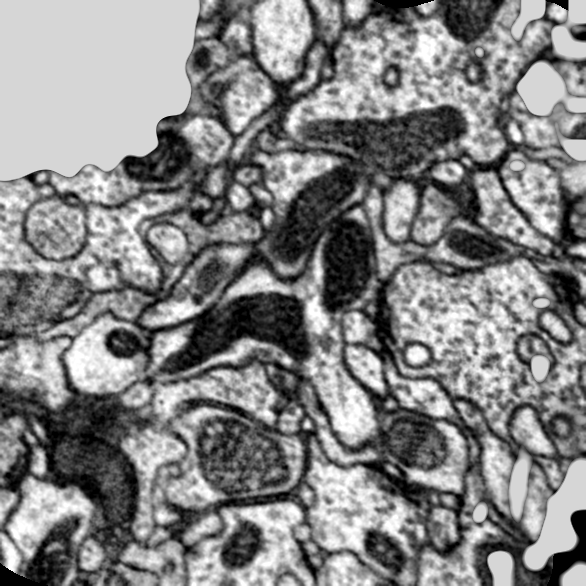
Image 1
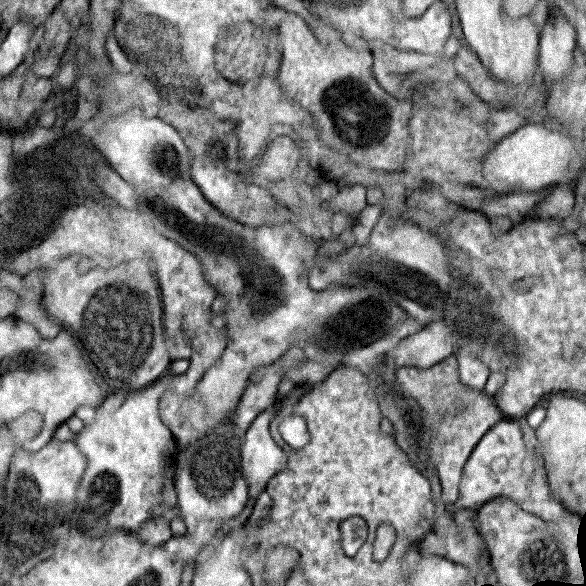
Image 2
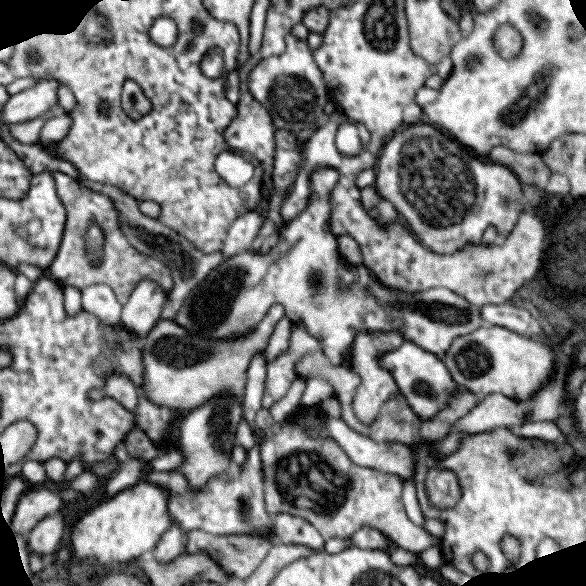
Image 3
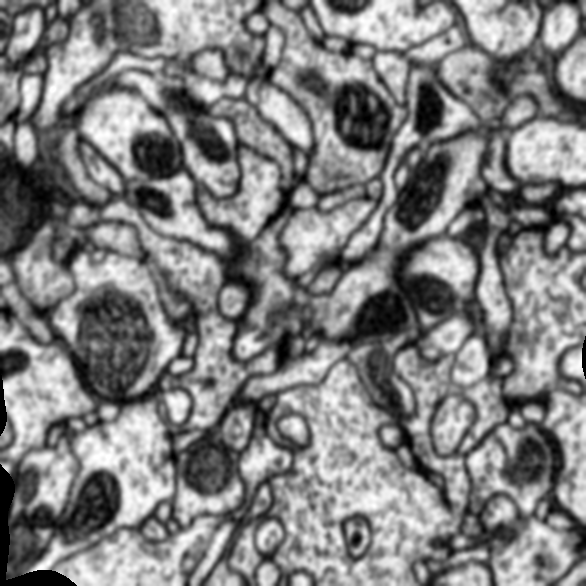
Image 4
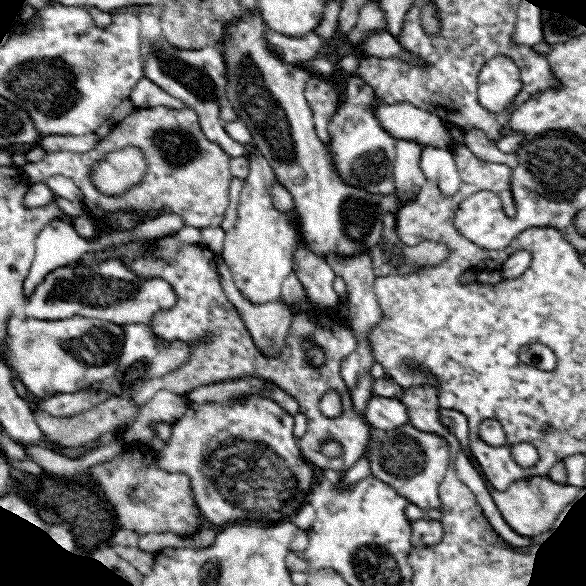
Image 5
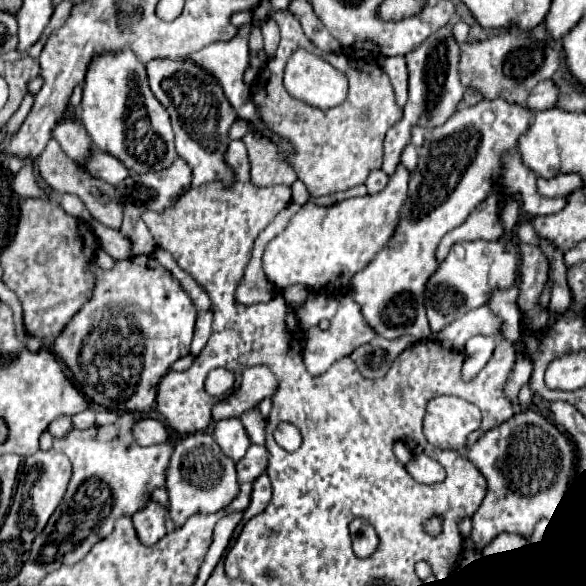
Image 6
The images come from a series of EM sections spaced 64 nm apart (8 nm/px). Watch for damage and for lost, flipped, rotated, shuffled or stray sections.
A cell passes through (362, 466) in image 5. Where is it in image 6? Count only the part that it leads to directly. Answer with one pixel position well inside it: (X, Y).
(148, 432)

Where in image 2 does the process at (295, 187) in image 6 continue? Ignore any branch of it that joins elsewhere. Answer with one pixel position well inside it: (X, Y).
(328, 190)

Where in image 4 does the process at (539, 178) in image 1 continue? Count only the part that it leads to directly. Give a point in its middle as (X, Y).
(525, 471)

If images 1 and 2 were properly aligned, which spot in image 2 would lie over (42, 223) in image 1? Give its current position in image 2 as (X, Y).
(241, 38)

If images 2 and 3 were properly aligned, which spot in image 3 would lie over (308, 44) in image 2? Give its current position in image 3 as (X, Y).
(385, 525)

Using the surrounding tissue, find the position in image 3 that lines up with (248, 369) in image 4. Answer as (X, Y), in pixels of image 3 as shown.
(301, 205)

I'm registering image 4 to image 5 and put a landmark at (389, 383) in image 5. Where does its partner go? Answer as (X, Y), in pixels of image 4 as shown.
(262, 421)

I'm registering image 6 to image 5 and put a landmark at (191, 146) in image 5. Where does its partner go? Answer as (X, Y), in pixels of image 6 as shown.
(370, 131)

